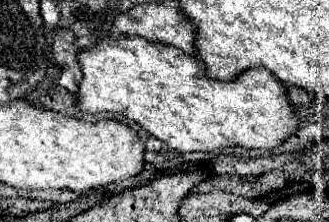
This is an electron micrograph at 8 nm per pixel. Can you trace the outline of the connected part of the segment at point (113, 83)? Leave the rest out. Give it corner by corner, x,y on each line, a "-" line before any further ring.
121,36
119,40
103,38
91,48
81,50
77,60
81,64
83,78
77,84
75,104
83,114
123,114
177,152
213,152
233,144
243,148
273,148
281,144
299,124
295,112
291,110
285,86
265,68
249,68
229,82
213,80
201,72
201,62
195,56
189,56
175,46
147,42
147,38
141,36

